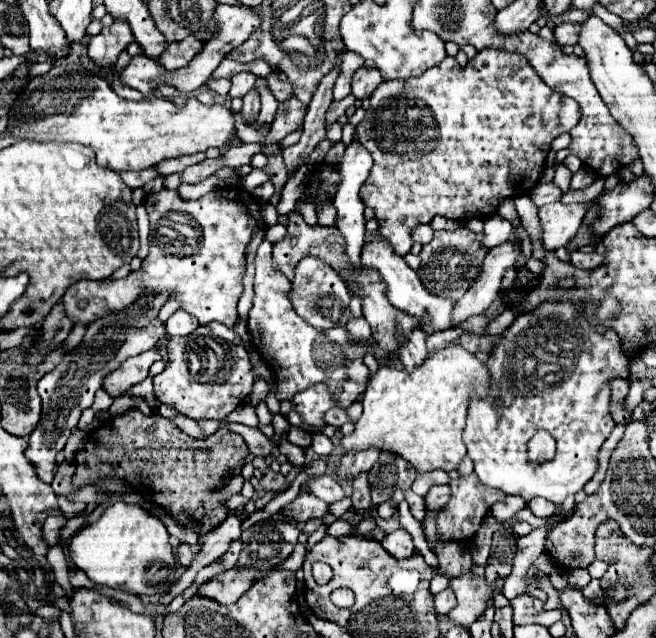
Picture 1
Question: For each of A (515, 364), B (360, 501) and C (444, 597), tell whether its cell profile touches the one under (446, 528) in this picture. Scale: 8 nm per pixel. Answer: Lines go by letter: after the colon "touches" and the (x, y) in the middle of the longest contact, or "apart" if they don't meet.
A: touches (488, 485)
B: apart
C: apart

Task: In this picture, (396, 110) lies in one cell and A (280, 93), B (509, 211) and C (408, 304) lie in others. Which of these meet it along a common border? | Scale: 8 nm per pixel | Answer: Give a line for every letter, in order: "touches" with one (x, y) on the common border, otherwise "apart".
A: apart
B: touches (501, 201)
C: touches (391, 247)

